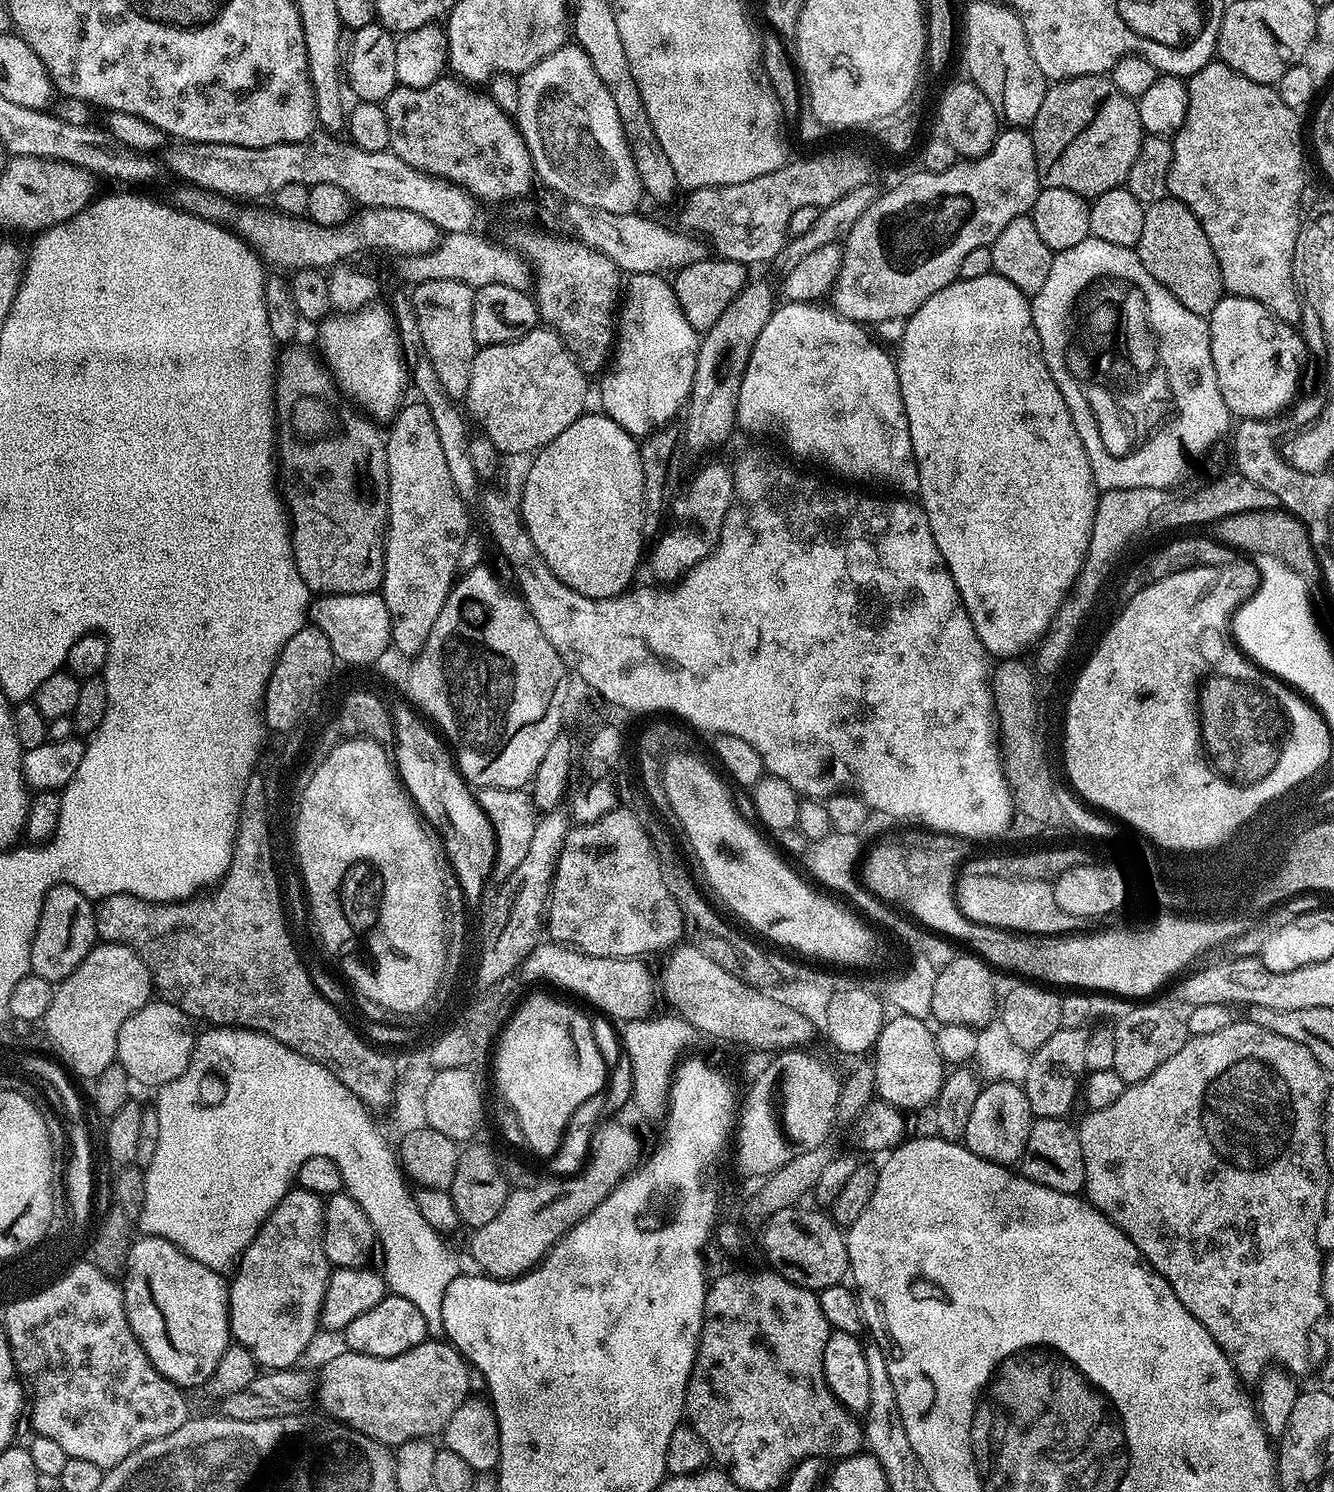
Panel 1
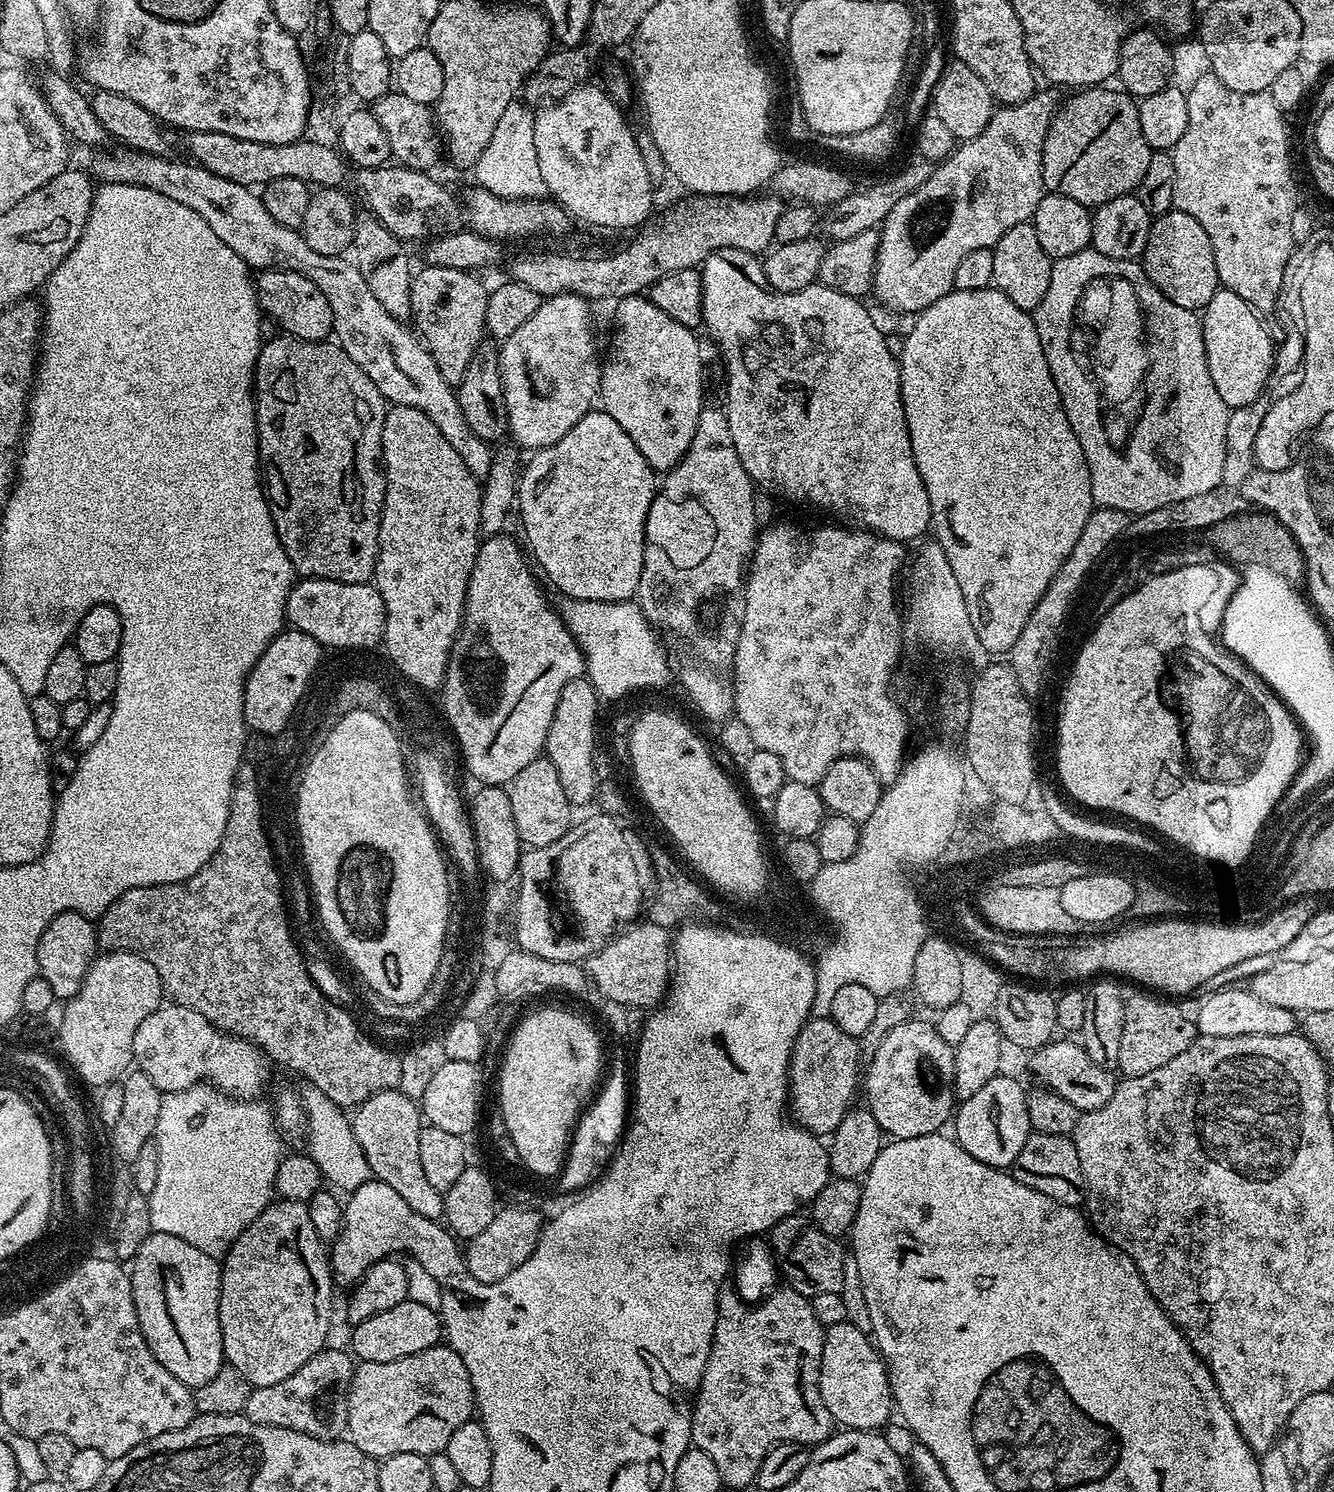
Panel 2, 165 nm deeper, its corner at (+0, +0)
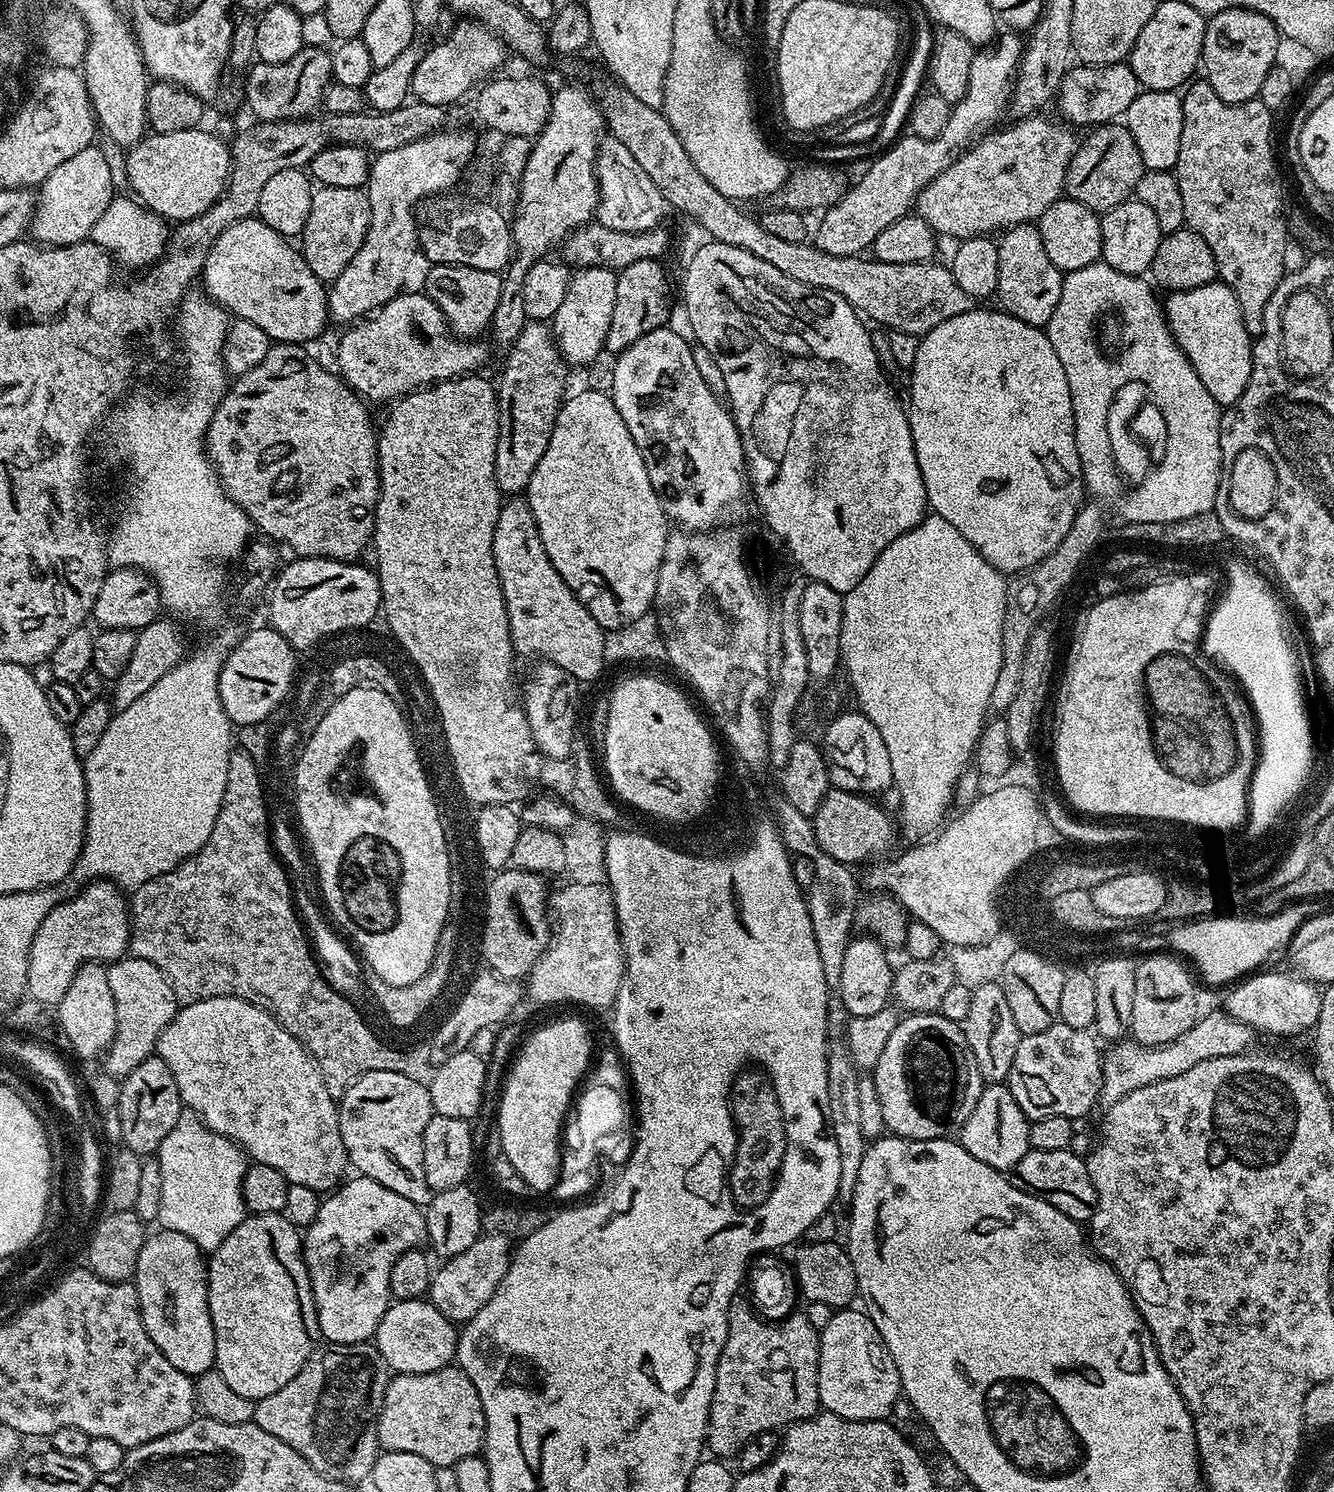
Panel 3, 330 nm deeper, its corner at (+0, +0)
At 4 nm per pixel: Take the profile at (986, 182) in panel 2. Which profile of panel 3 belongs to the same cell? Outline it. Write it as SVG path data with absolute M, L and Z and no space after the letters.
M1126 62L1118 64L1077 63L1069 68L1068 73L1062 78L1054 104L1055 107L1060 107L1061 114L1059 115L1069 125L1089 123L1088 125L1099 126L1119 121L1127 113L1130 102L1134 102L1134 98L1141 91L1138 78L1134 78L1134 70Z

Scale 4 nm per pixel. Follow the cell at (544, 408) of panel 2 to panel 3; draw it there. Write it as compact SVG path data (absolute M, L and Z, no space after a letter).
M586 267L571 273L562 305L558 306L556 315L550 321L552 337L569 365L588 364L605 351L604 342L610 330L616 298L617 278L613 269Z

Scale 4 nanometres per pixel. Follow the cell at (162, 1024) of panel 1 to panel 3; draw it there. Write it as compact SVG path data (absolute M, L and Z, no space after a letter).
M215 996L214 998L199 1000L193 1004L183 1005L166 1026L166 1030L162 1030L162 1034L156 1043L155 1055L160 1056L162 1062L166 1062L166 1066L170 1066L170 1074L174 1074L174 1082L178 1082L181 1105L189 1113L199 1116L203 1124L210 1130L214 1130L214 1134L222 1134L227 1140L239 1144L255 1163L274 1166L274 1170L281 1172L287 1178L289 1184L310 1186L321 1194L335 1189L341 1183L342 1177L340 1178L340 1175L343 1174L344 1168L349 1167L349 1163L346 1150L342 1146L337 1101L330 1094L330 1090L326 1090L326 1082L322 1078L316 1059L276 1021L275 1016L267 1008L259 1008L257 1004L251 1004L249 1000L234 998L233 996Z

